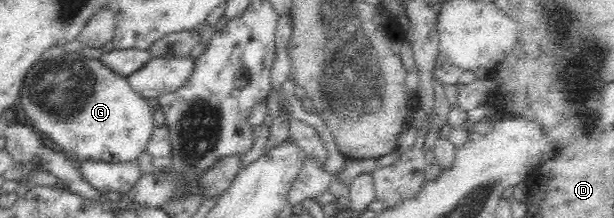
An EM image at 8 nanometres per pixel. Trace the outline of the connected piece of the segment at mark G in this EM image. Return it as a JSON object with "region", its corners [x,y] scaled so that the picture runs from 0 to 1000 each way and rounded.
{"region":[[[104,234],[96,261],[62,275],[47,317],[28,472],[34,477],[62,615],[125,743],[142,734],[205,748],[223,743],[223,720],[236,693],[252,583],[249,505],[239,459],[215,408],[207,358],[186,335],[163,271],[140,275],[132,239]]]}

